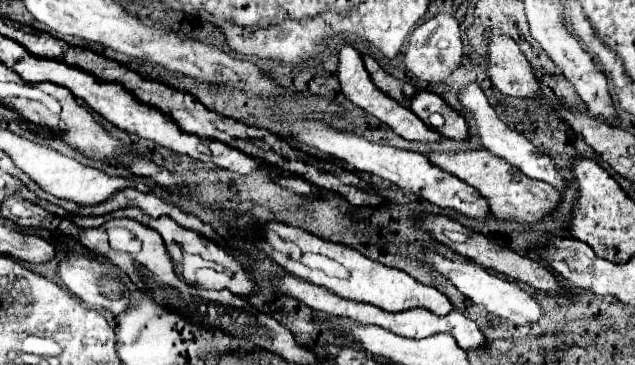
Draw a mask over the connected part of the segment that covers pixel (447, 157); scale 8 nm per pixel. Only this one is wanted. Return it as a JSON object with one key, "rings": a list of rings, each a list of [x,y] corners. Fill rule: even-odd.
{"rings":[[[489,151],[429,153],[427,157],[429,157],[429,161],[433,165],[437,165],[437,167],[449,171],[449,173],[453,173],[455,177],[459,177],[467,185],[475,187],[489,201],[491,213],[499,221],[515,221],[515,223],[523,223],[523,225],[539,223],[563,199],[561,193],[557,189],[553,189],[549,183],[525,177],[517,167],[509,165],[505,159],[501,159],[501,157],[497,157],[497,155],[489,153]]]}

